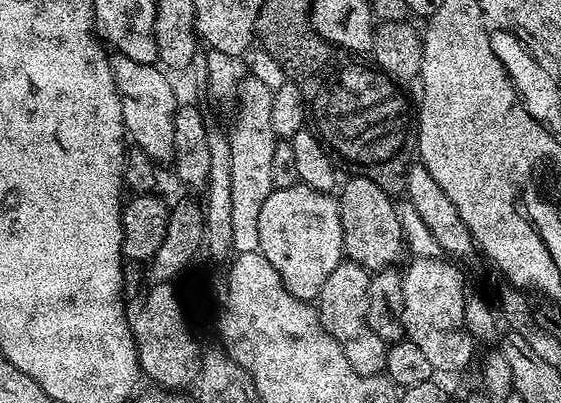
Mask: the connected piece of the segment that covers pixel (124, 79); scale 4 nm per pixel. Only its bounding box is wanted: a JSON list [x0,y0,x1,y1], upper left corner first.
[110,53,179,163]

